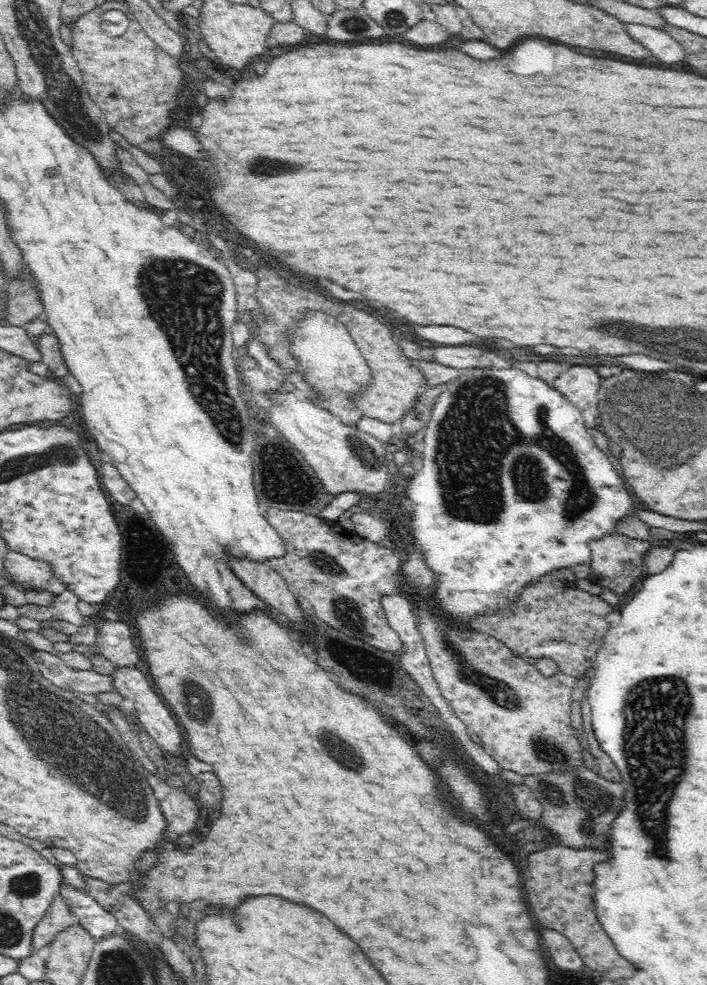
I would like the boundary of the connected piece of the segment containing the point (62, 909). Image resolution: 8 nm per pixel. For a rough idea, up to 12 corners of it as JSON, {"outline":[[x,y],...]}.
{"outline":[[59,894],[34,928],[33,952],[45,953],[76,918]]}

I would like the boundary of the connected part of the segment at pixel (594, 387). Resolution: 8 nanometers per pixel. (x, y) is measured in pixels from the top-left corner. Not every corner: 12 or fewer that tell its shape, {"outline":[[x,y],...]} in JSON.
{"outline":[[590,366],[564,370],[552,385],[566,395],[590,428],[597,424],[602,378]]}

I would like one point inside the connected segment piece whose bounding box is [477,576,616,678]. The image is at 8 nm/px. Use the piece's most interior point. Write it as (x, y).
(557, 621)

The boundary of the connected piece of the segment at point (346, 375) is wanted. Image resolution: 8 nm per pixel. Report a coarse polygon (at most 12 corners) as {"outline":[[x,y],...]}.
{"outline":[[318,312],[290,330],[302,375],[344,424],[370,382],[346,326]]}

